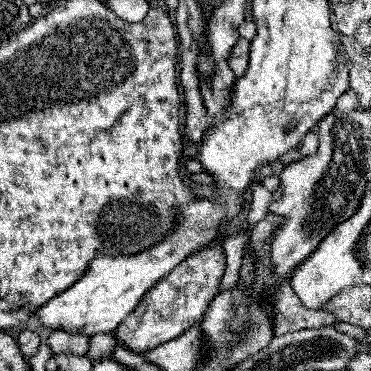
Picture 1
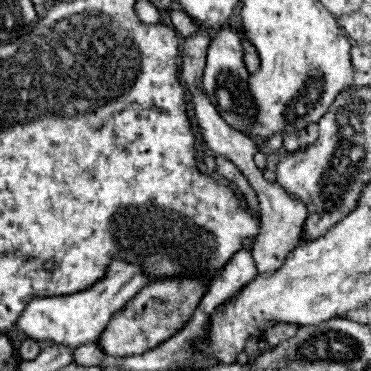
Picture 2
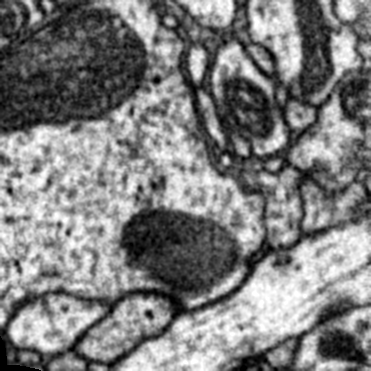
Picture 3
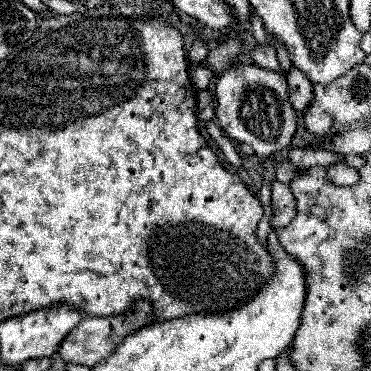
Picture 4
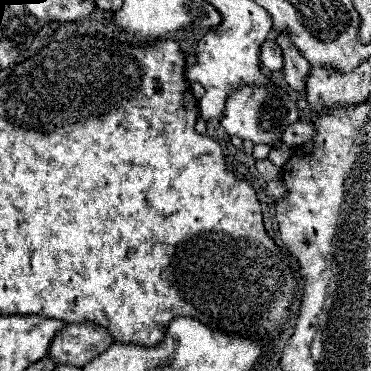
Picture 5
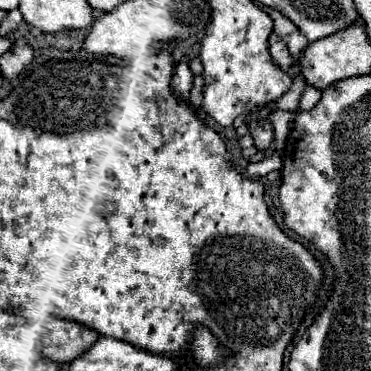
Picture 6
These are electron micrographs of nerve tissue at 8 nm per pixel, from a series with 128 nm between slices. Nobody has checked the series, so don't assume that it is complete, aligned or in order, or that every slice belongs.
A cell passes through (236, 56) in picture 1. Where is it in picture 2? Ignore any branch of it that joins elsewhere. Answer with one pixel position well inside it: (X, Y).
(251, 57)

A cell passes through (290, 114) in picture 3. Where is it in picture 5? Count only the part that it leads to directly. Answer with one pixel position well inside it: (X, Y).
(296, 68)

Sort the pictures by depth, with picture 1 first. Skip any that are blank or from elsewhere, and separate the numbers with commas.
1, 2, 3, 4, 5, 6

